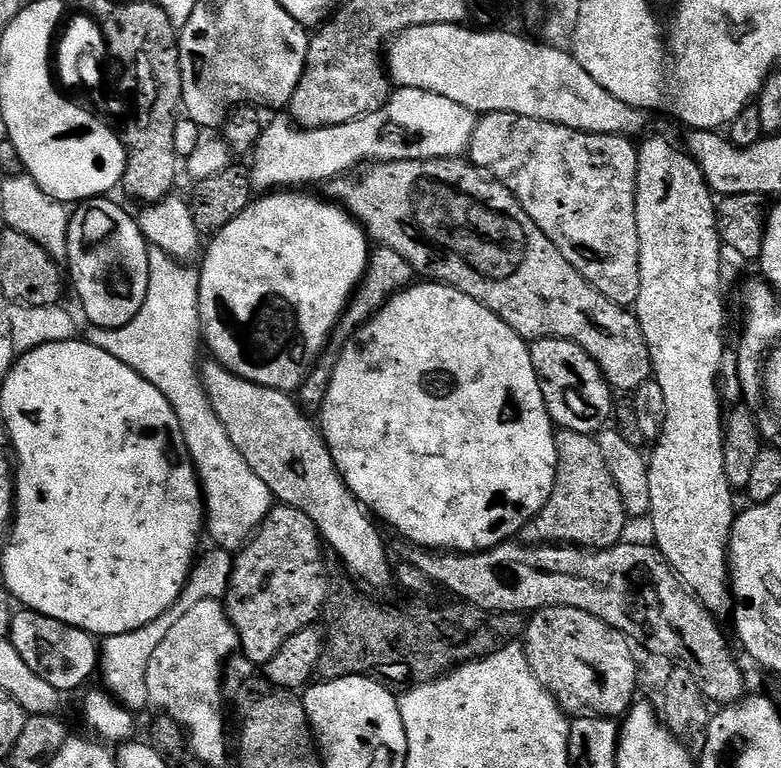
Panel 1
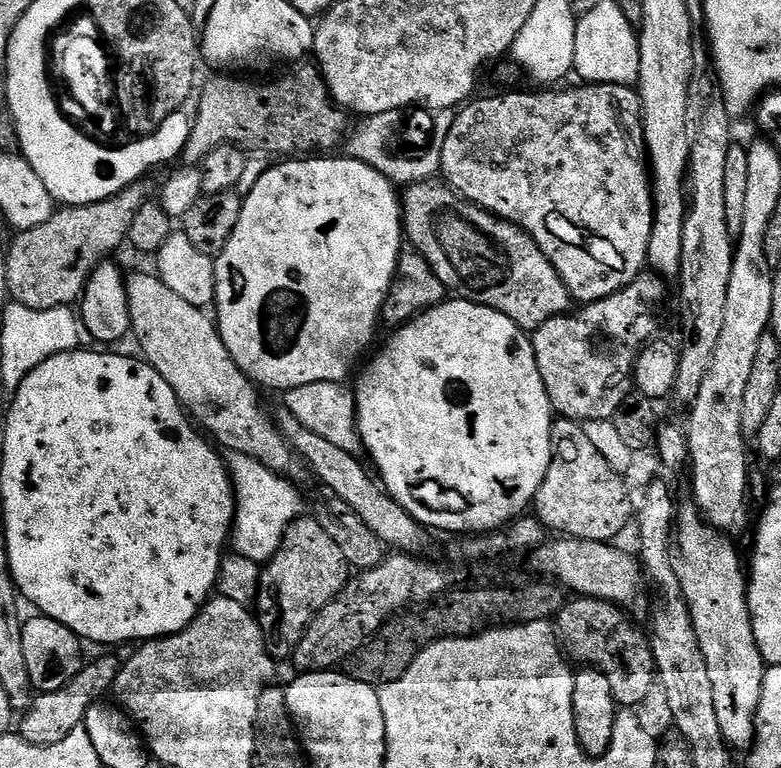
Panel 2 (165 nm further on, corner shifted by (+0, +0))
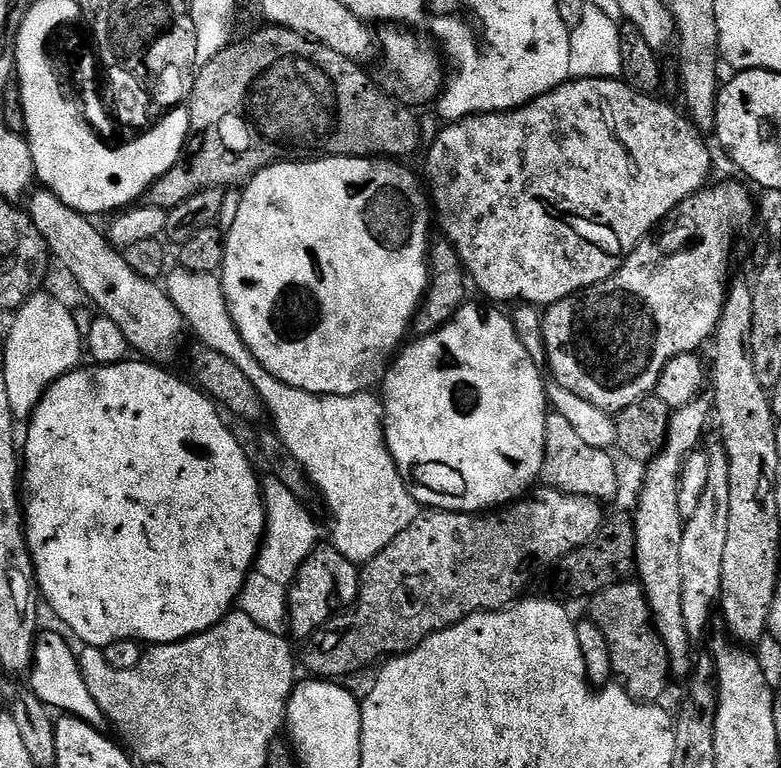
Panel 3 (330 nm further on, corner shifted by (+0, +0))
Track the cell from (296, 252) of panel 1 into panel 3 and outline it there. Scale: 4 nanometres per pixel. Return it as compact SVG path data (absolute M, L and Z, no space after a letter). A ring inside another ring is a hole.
M326 156L322 160L272 164L243 185L239 193L240 205L232 220L232 229L227 229L226 232L224 266L218 273L220 285L224 288L238 334L242 334L242 342L246 342L254 358L258 358L258 362L262 362L262 366L266 366L266 370L274 374L274 378L286 382L286 386L306 390L315 396L353 396L359 392L368 392L375 384L377 387L383 381L388 365L401 351L405 343L404 335L409 335L412 317L416 315L416 309L420 307L424 293L428 290L430 200L422 184L420 189L415 174L407 172L400 164L403 163L393 162L388 158Z

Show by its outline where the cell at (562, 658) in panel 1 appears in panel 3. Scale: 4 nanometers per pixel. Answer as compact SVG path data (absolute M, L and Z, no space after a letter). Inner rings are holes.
M617 582L605 592L591 597L590 604L590 618L608 639L615 679L628 691L632 700L659 701L659 696L668 688L670 665L668 651L652 624L652 611L648 608L644 589L636 582Z

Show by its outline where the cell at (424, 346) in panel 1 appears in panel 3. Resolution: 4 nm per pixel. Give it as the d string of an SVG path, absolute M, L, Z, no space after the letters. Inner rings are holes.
M466 302L462 305L458 314L454 314L452 321L446 326L442 326L434 334L413 339L413 344L409 343L388 365L388 371L385 372L382 381L384 437L388 443L388 449L410 494L415 498L417 505L423 506L425 509L441 508L447 512L473 514L480 514L485 510L496 510L521 499L537 483L535 480L538 480L544 470L544 439L546 438L546 422L550 405L546 395L546 380L540 377L541 365L534 363L526 346L522 346L516 328L512 324L511 315L507 311L496 306L489 306L487 303L484 303L485 305L472 303Z

